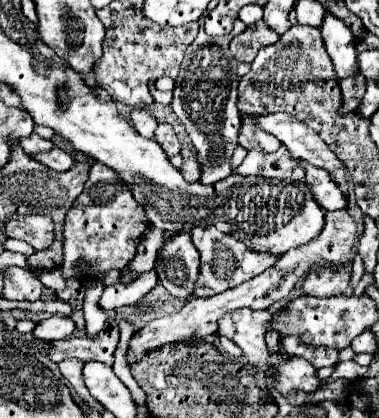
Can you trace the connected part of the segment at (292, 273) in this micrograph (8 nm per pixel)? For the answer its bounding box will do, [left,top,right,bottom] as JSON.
[129,209,357,365]

